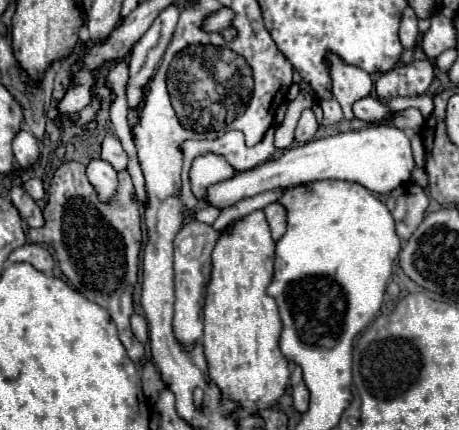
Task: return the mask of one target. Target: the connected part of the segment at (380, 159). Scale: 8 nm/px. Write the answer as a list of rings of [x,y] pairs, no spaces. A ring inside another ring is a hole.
[[[380,124],[352,132],[340,132],[336,136],[326,136],[318,140],[310,140],[302,146],[288,148],[282,156],[276,156],[252,170],[238,172],[234,178],[214,184],[208,188],[208,202],[218,208],[228,208],[238,200],[256,196],[274,188],[294,188],[300,184],[310,184],[316,180],[350,180],[358,182],[370,192],[388,194],[400,184],[410,180],[410,172],[414,170],[414,156],[410,148],[410,140],[404,130]]]

